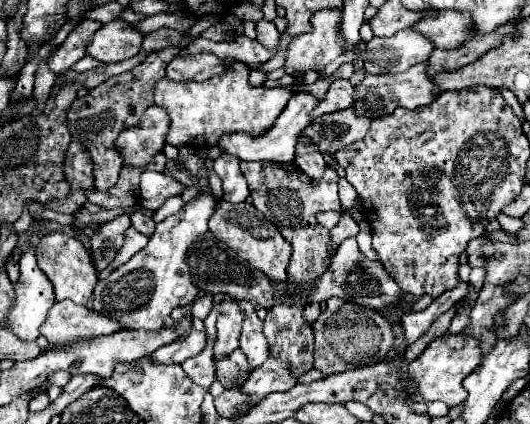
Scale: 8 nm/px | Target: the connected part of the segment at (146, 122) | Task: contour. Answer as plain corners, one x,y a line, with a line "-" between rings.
156,104
146,108
142,120
134,128
126,128
118,136
118,150
122,152
124,164
146,166
152,158
162,152
164,138
169,131
168,112

